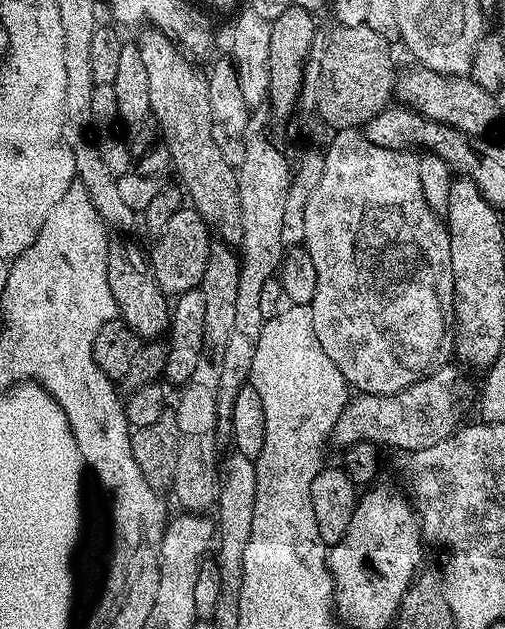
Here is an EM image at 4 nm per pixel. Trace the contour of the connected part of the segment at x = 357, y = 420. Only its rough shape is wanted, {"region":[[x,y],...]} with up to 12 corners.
{"region":[[438,368],[392,396],[352,395],[331,431],[403,454],[457,428],[459,372]]}

